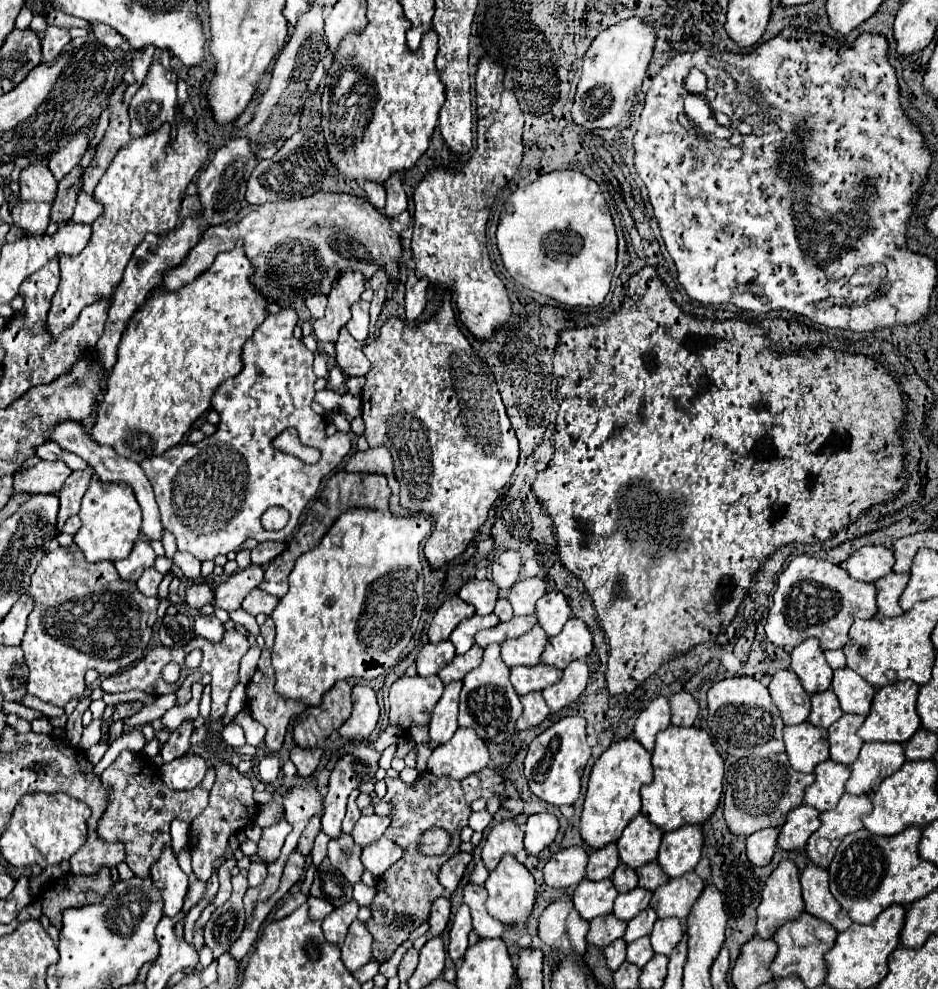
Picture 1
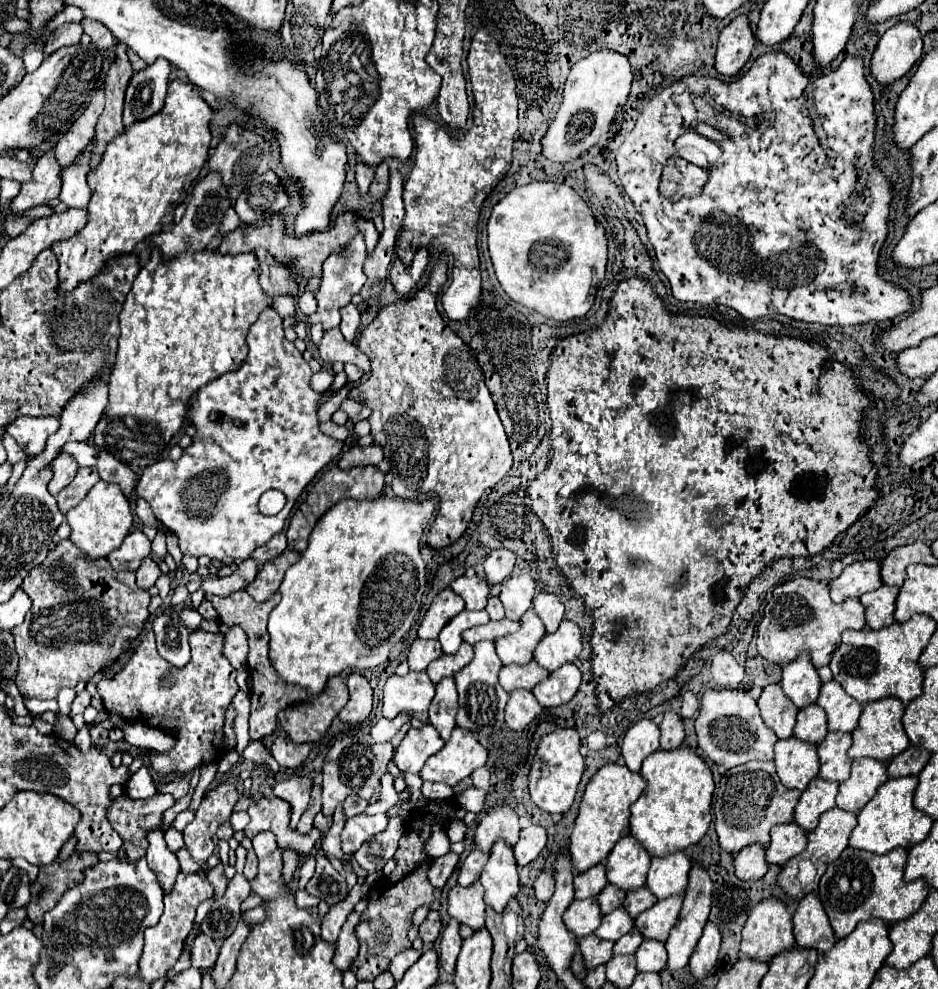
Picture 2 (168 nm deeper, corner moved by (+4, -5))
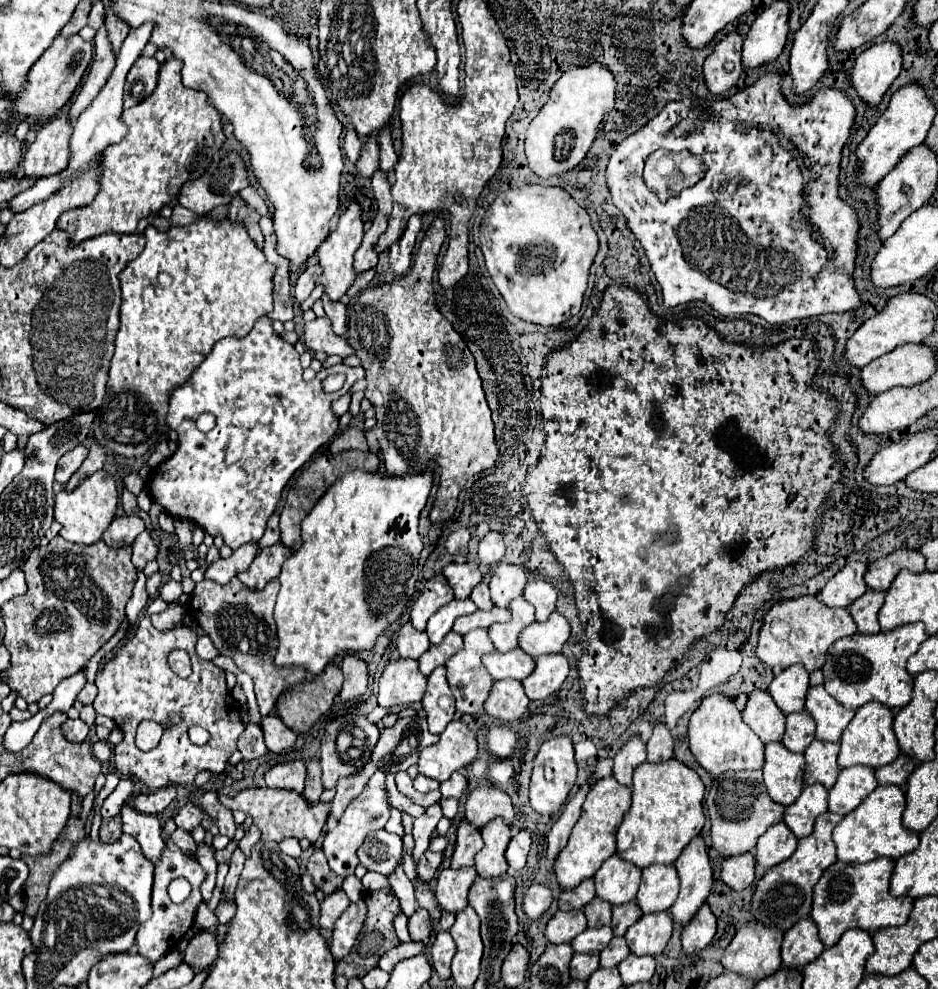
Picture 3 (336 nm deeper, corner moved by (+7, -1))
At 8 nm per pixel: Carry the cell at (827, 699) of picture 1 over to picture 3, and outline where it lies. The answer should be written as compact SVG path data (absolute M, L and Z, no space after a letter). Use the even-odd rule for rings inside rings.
M807 710L787 716L787 730L785 730L785 736L781 742L791 752L803 752L813 742L813 738L815 738L813 718L809 718Z

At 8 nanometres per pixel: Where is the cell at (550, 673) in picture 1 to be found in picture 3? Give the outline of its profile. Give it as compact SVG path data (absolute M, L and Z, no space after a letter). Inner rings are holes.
M521 648L511 650L511 652L491 652L483 658L489 674L495 680L503 680L503 678L515 678L515 680L525 680L535 666L535 660L525 654Z

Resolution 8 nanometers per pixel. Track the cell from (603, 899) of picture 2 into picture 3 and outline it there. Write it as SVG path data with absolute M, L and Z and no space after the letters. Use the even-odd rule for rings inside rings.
M593 898L585 908L583 908L585 916L587 916L587 926L595 928L601 924L611 924L611 906L609 902L601 902L599 898Z

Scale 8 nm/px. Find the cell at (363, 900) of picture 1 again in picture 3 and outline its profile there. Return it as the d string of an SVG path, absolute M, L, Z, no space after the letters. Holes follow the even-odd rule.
M375 772L371 776L371 780L367 782L365 790L347 806L347 810L341 816L341 820L337 822L337 826L331 832L327 832L327 836L323 840L323 852L325 852L327 860L329 860L329 866L341 878L349 878L349 876L355 874L355 868L359 864L357 848L363 844L363 840L367 838L369 832L383 828L387 824L387 820L389 820L389 808L387 808L387 802L385 802L383 786L385 786L385 774Z

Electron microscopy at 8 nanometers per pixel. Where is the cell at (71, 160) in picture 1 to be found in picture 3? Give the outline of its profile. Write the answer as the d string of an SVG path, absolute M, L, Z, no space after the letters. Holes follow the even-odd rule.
M103 26L97 30L97 34L93 38L93 46L95 46L95 56L93 56L89 74L81 86L81 92L75 96L75 100L71 102L71 106L67 110L71 122L75 122L81 116L81 112L91 106L91 102L101 92L101 88L105 86L105 82L115 66L115 56L113 56L113 50L111 50L111 44L107 40L107 32Z

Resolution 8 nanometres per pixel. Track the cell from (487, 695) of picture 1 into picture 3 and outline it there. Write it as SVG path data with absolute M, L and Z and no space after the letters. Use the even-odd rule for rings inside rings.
M483 628L465 634L463 640L465 640L463 648L453 658L449 658L449 662L445 664L445 668L447 668L447 680L449 680L449 686L451 686L453 696L457 700L457 712L479 716L479 714L485 712L483 704L485 704L485 698L489 698L489 690L493 688L493 682L495 682L493 678L489 678L489 672L485 670L481 658L485 654L493 652L495 648L493 648L493 642L491 642L487 630L483 630Z

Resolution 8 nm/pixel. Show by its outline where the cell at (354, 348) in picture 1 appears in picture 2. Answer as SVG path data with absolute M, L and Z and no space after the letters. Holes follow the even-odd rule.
M332 328L332 330L324 332L324 336L322 336L320 344L318 344L318 354L320 354L320 360L326 362L326 364L334 364L334 362L346 364L346 362L352 362L352 364L360 366L364 372L370 370L368 356L362 354L356 344L346 342L338 328Z

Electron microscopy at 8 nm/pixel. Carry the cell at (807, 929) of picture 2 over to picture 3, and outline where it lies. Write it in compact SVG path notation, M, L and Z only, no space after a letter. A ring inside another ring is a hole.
M811 916L797 922L797 926L789 928L783 938L781 958L787 968L801 968L807 962L813 962L823 952L823 942L817 934L817 926Z

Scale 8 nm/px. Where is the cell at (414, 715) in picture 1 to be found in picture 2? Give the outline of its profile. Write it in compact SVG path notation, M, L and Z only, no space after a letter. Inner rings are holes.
M408 672L406 676L392 674L384 684L384 716L394 718L402 710L424 712L424 710L428 710L432 698L434 698L434 684L426 672Z

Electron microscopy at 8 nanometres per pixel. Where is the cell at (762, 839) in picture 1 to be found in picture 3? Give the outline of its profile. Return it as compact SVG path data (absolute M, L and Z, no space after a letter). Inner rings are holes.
M745 852L741 856L731 856L723 860L721 880L733 890L745 890L755 880L755 856Z

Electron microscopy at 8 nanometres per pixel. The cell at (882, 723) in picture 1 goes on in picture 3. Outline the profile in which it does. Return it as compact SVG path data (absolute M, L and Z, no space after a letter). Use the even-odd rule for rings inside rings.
M867 702L865 706L861 706L841 736L839 766L847 768L855 764L865 764L871 768L879 768L893 762L899 756L899 744L891 726L893 718L895 718L895 712L887 706L881 706L881 702Z

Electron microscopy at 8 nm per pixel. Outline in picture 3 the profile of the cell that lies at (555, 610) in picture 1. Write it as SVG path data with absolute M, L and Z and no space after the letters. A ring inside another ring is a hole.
M529 580L529 584L523 590L523 596L527 598L527 602L531 602L535 606L537 622L545 622L549 618L549 614L555 610L557 592L545 580Z

